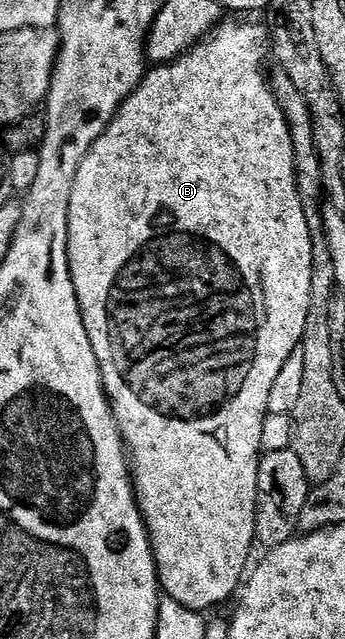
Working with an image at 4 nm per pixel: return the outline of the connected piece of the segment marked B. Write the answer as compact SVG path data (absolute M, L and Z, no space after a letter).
M226 20L226 21L223 21L223 22L222 22L222 23L221 23L221 24L220 24L220 25L218 25L218 26L217 26L217 27L216 27L216 28L215 28L215 30L214 30L214 32L213 32L213 34L211 34L211 35L210 35L210 37L209 37L209 38L207 38L207 39L205 39L205 40L203 40L203 41L201 41L201 42L199 42L199 43L198 43L198 45L197 45L197 46L194 46L194 47L192 47L192 49L190 49L190 51L189 51L189 52L188 52L188 53L187 53L187 54L183 54L183 55L182 55L182 57L180 57L180 58L176 58L176 59L174 59L174 61L172 61L172 62L167 62L167 63L165 63L165 64L158 64L158 65L155 65L155 66L154 66L154 67L153 67L153 69L151 69L151 70L150 70L150 71L149 71L149 73L147 73L147 75L146 75L146 77L145 77L145 78L143 78L143 79L142 79L142 83L140 83L140 84L139 84L139 85L138 85L138 87L137 87L137 88L135 88L135 89L134 89L134 95L133 95L133 96L131 96L131 97L130 97L130 98L129 98L129 100L128 100L128 101L126 101L126 103L125 103L125 104L124 104L124 105L123 105L123 106L122 106L122 109L121 109L121 110L119 110L119 112L118 112L118 115L116 115L116 117L114 117L114 120L113 120L113 122L112 122L112 124L111 124L111 125L110 125L110 126L109 126L109 127L108 127L108 129L107 129L107 130L105 130L105 131L104 131L104 132L103 132L103 134L102 134L102 136L101 136L101 138L100 138L100 140L98 140L98 141L97 141L97 142L96 142L96 144L94 144L94 145L93 145L93 146L92 146L92 148L91 148L91 149L90 149L90 151L89 151L89 152L88 152L88 156L84 156L84 164L80 164L80 172L76 172L76 184L72 184L72 204L68 204L68 260L69 260L69 261L70 261L70 275L71 275L71 276L72 276L72 284L73 284L73 285L74 285L74 287L75 287L75 288L76 288L76 296L77 296L77 297L78 297L78 303L79 303L79 304L80 304L80 312L81 312L81 313L82 313L82 319L83 319L83 320L84 320L84 328L85 328L85 329L86 329L86 331L87 331L87 332L88 332L88 336L89 336L89 337L90 337L90 343L91 343L91 344L92 344L92 348L93 348L93 349L94 349L94 351L95 351L95 352L96 352L96 360L97 360L97 361L98 361L98 367L99 367L99 368L100 368L100 372L101 372L101 373L102 373L102 383L103 383L103 384L104 384L104 386L105 386L105 388L106 388L106 397L107 397L107 398L109 398L109 400L110 400L110 405L111 405L111 407L112 407L112 409L113 409L113 411L114 411L114 418L115 418L115 419L117 419L117 421L118 421L118 429L119 429L119 430L121 430L121 431L122 431L122 437L123 437L123 439L124 439L124 440L125 440L125 443L126 443L126 444L127 444L127 445L128 445L128 448L129 448L129 451L130 451L130 452L131 452L131 453L132 453L132 474L133 474L133 476L132 476L132 477L133 477L133 479L134 479L134 490L135 490L135 493L136 493L136 497L137 497L137 499L138 499L138 508L139 508L139 510L141 510L141 511L142 511L142 519L144 519L144 521L146 521L146 531L147 531L147 532L148 532L148 533L149 533L149 534L150 534L150 543L151 543L151 544L152 544L152 548L153 548L153 549L154 549L154 559L155 559L155 560L156 560L156 562L157 562L157 564L158 564L158 580L159 580L159 583L160 583L160 586L161 586L161 589L162 589L162 590L163 590L163 591L164 591L164 594L165 594L165 597L167 597L167 598L171 598L171 599L172 599L172 600L176 600L176 601L180 601L180 602L182 602L182 604L183 604L183 605L184 605L184 606L186 606L186 607L188 607L188 608L189 608L189 610L197 610L197 611L199 611L199 612L207 612L207 611L206 611L206 610L210 610L210 609L212 609L212 608L213 608L213 606L218 606L218 605L220 605L220 604L221 604L221 602L226 602L226 601L228 601L228 600L229 600L229 598L230 598L230 597L232 597L232 598L231 598L231 599L233 599L233 598L234 598L234 597L235 597L235 595L237 595L237 594L238 594L238 593L239 593L239 590L240 590L240 587L241 587L241 586L242 586L242 585L243 585L243 582L244 582L244 579L245 579L245 578L246 578L246 577L247 577L247 574L248 574L248 567L249 567L249 566L250 566L250 565L251 565L251 562L250 562L250 553L252 553L252 552L253 552L253 550L256 550L256 526L257 526L257 516L258 516L258 460L259 460L259 458L261 458L261 457L262 457L262 455L263 455L263 453L264 453L264 451L263 451L263 448L262 448L262 433L263 433L263 432L264 432L264 420L265 420L265 419L266 419L266 415L267 415L267 413L268 413L268 411L269 411L269 397L270 397L270 396L272 396L272 386L273 386L273 385L274 385L274 384L276 384L276 376L280 376L280 368L284 368L284 364L288 364L288 360L289 360L289 359L290 359L290 358L291 358L291 356L292 356L292 355L294 355L294 353L295 353L295 352L296 352L296 351L297 351L297 350L298 350L298 349L299 349L299 347L301 347L301 345L302 345L302 337L303 337L303 336L304 336L304 328L305 328L305 327L306 327L306 325L307 325L307 324L308 324L308 316L309 316L309 315L310 315L310 309L311 309L311 308L312 308L312 247L313 247L313 244L314 244L314 239L315 239L315 235L314 235L314 234L313 234L313 233L311 233L311 234L310 234L310 218L309 218L309 216L308 216L308 215L306 215L306 214L309 214L309 213L308 213L308 207L307 207L307 206L305 206L305 204L303 204L303 202L302 202L302 193L301 193L301 192L299 192L299 191L298 191L298 169L297 169L297 168L296 168L296 164L295 164L295 163L294 163L294 140L293 140L293 138L292 138L292 136L291 136L291 135L290 135L290 125L289 125L289 123L287 123L287 122L286 122L286 114L285 114L285 112L284 112L284 111L283 111L283 110L282 110L282 105L281 105L281 104L279 104L279 103L278 103L278 97L277 97L277 95L275 95L275 94L274 94L274 87L273 87L273 85L272 85L272 82L271 82L271 79L270 79L270 78L269 78L269 77L268 77L268 74L265 74L265 70L266 70L266 54L267 54L267 58L268 58L268 51L269 51L269 50L270 50L270 49L271 49L271 46L272 46L272 38L271 38L271 35L270 35L270 34L269 34L269 33L268 33L268 30L267 30L267 27L266 27L266 30L265 30L265 28L264 28L264 27L262 27L262 26L257 26L257 24L256 24L256 23L254 23L254 22L229 22L229 20Z

